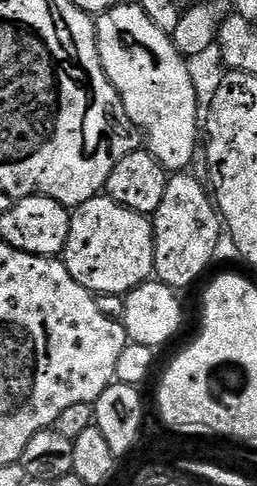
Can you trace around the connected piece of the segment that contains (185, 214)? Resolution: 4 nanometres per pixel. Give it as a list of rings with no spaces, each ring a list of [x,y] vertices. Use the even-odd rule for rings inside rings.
[[[174,172],[166,179],[166,187],[164,188],[164,200],[160,200],[160,208],[156,208],[156,212],[152,216],[154,224],[154,272],[157,281],[163,282],[166,286],[172,287],[172,289],[182,292],[185,291],[185,286],[190,286],[206,269],[210,266],[210,261],[214,258],[214,253],[218,250],[218,237],[223,237],[224,226],[220,221],[220,215],[216,209],[216,203],[212,197],[211,191],[207,189],[203,182],[193,177],[190,172]]]

